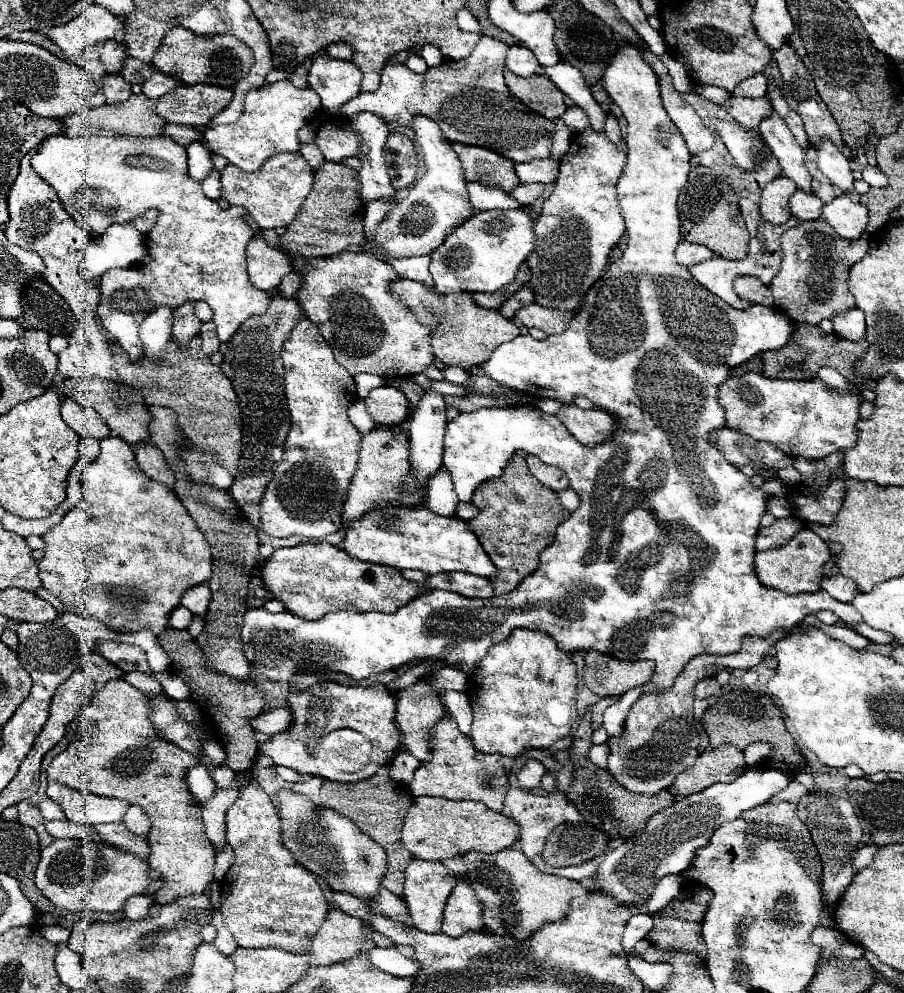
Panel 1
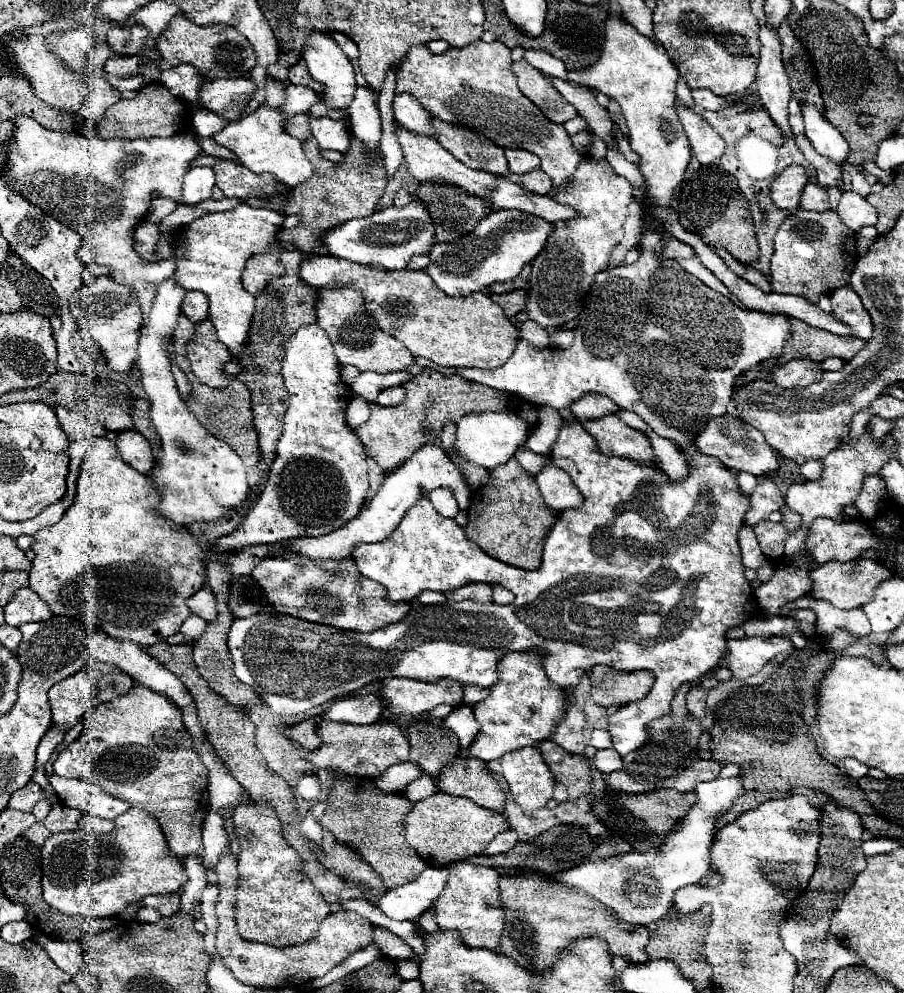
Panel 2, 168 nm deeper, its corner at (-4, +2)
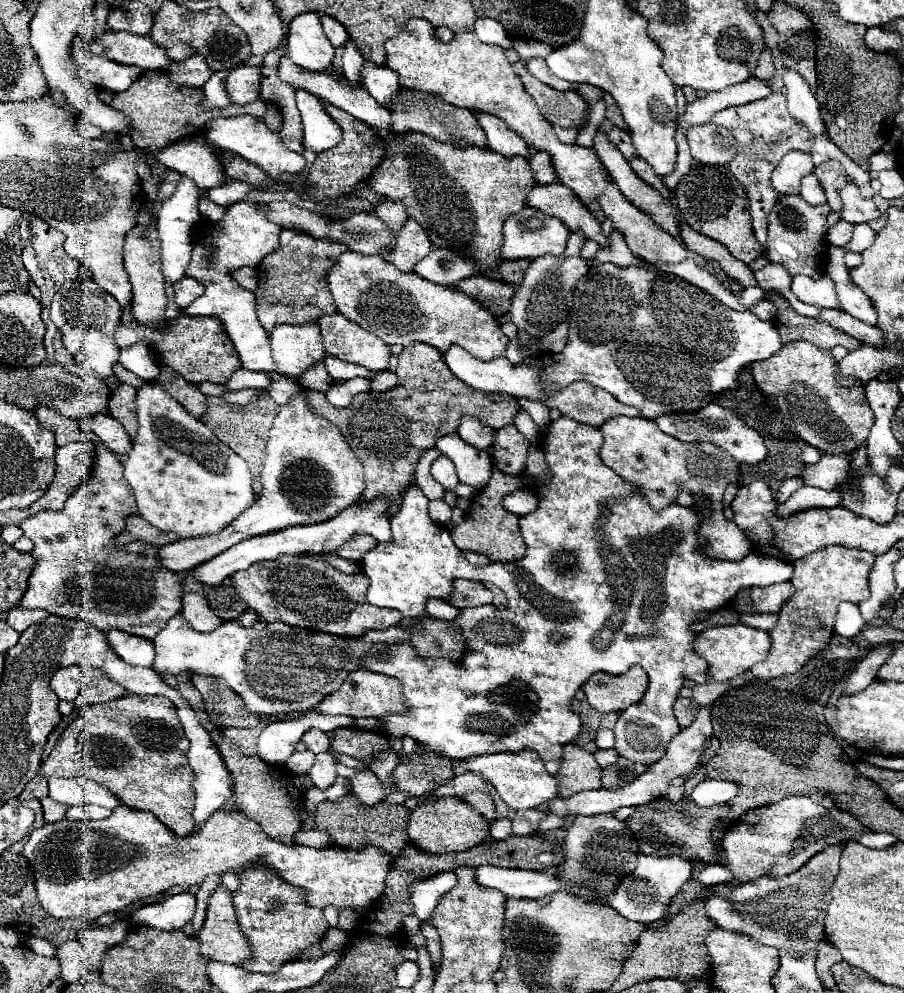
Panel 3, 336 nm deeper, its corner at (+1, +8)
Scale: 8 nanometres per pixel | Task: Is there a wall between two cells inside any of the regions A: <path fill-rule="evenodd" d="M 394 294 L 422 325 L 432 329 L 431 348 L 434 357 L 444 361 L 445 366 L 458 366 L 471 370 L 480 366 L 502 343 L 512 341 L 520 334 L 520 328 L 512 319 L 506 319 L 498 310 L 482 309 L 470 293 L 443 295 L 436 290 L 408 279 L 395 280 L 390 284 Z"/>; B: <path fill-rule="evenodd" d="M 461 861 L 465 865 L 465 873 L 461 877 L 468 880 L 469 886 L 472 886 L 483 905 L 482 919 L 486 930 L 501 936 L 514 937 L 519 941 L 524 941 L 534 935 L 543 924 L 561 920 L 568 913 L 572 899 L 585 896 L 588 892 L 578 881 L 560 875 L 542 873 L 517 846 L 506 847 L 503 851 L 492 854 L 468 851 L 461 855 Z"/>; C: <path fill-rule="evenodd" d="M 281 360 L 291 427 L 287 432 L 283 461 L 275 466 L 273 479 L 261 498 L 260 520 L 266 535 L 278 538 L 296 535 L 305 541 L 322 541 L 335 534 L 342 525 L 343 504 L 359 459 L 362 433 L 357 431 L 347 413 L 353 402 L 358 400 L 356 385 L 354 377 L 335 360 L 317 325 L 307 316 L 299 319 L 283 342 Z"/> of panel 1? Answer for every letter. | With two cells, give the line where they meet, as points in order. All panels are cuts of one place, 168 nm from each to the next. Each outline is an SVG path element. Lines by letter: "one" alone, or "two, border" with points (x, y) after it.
A: one
B: one
C: one

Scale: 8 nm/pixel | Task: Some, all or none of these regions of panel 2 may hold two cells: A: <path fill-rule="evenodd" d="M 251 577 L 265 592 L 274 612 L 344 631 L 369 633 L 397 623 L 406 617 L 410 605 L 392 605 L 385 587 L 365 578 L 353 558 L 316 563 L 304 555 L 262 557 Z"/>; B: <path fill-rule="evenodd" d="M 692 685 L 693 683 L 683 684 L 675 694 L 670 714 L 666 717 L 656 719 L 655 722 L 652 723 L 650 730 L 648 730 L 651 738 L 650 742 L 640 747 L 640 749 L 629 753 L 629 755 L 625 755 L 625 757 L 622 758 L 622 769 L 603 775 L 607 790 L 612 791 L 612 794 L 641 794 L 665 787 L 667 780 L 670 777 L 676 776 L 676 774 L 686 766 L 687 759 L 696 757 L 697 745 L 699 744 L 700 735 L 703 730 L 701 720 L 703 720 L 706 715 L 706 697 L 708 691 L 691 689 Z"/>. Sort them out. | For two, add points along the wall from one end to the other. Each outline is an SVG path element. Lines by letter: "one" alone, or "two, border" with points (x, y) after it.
A: one
B: two, border (690, 687), (686, 692), (685, 706), (692, 716), (700, 720)

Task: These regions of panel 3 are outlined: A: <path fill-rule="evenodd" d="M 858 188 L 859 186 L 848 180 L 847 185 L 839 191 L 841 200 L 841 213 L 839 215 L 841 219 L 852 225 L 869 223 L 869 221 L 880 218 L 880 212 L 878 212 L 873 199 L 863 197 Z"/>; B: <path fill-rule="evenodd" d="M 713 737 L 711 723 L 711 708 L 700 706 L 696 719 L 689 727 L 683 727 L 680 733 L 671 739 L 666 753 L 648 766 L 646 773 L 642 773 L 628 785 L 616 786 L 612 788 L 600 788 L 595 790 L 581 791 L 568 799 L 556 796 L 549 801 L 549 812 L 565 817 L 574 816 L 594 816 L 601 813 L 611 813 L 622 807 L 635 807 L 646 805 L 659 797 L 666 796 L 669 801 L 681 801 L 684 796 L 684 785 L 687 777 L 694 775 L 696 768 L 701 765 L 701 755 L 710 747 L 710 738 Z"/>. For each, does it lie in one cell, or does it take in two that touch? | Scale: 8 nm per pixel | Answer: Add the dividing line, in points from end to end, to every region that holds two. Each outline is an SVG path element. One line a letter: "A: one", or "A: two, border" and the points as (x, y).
A: one
B: two, border (686, 777), (684, 775), (674, 776), (666, 786), (666, 795)

